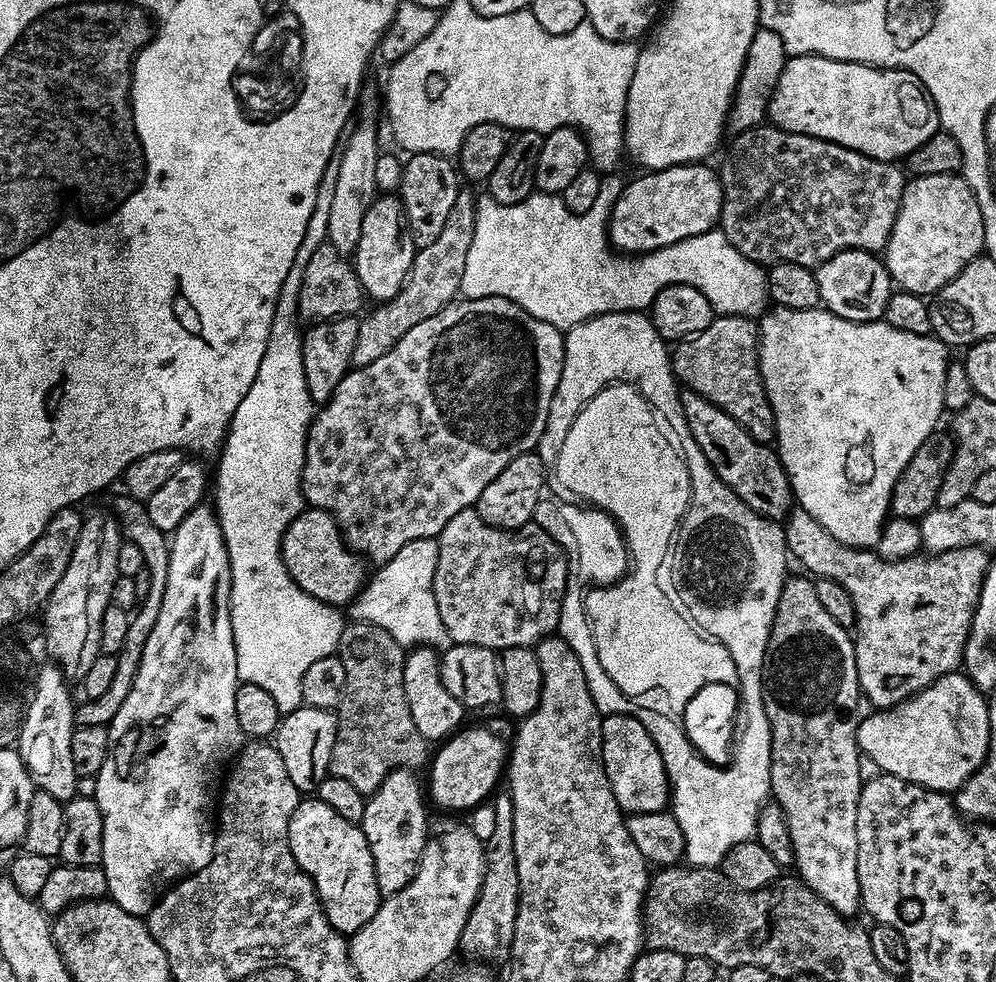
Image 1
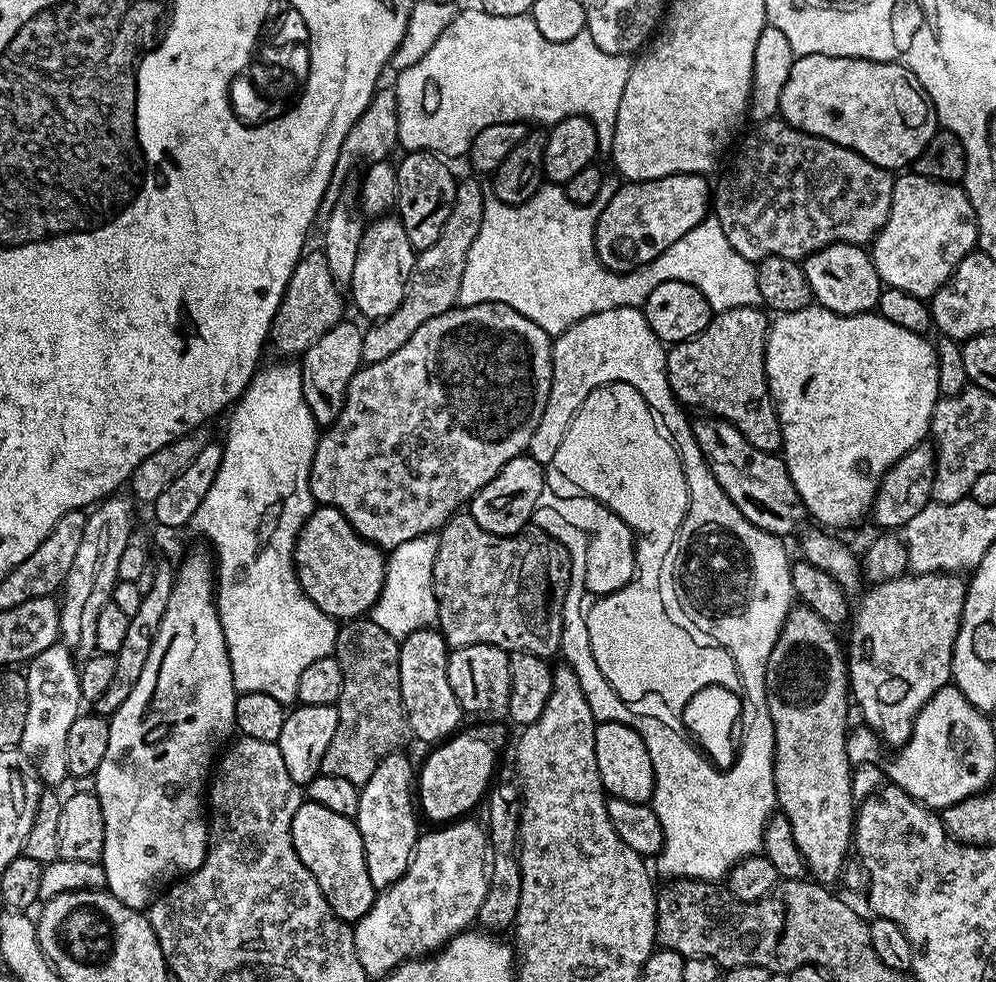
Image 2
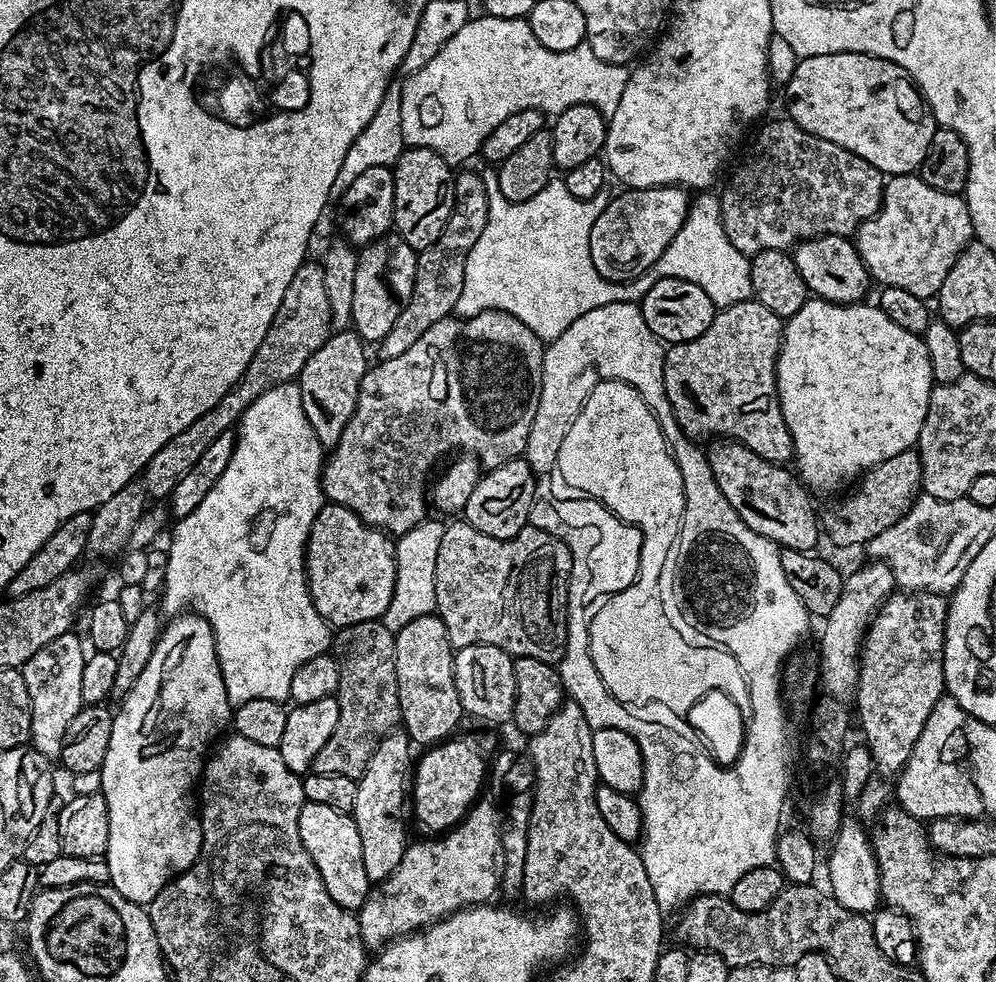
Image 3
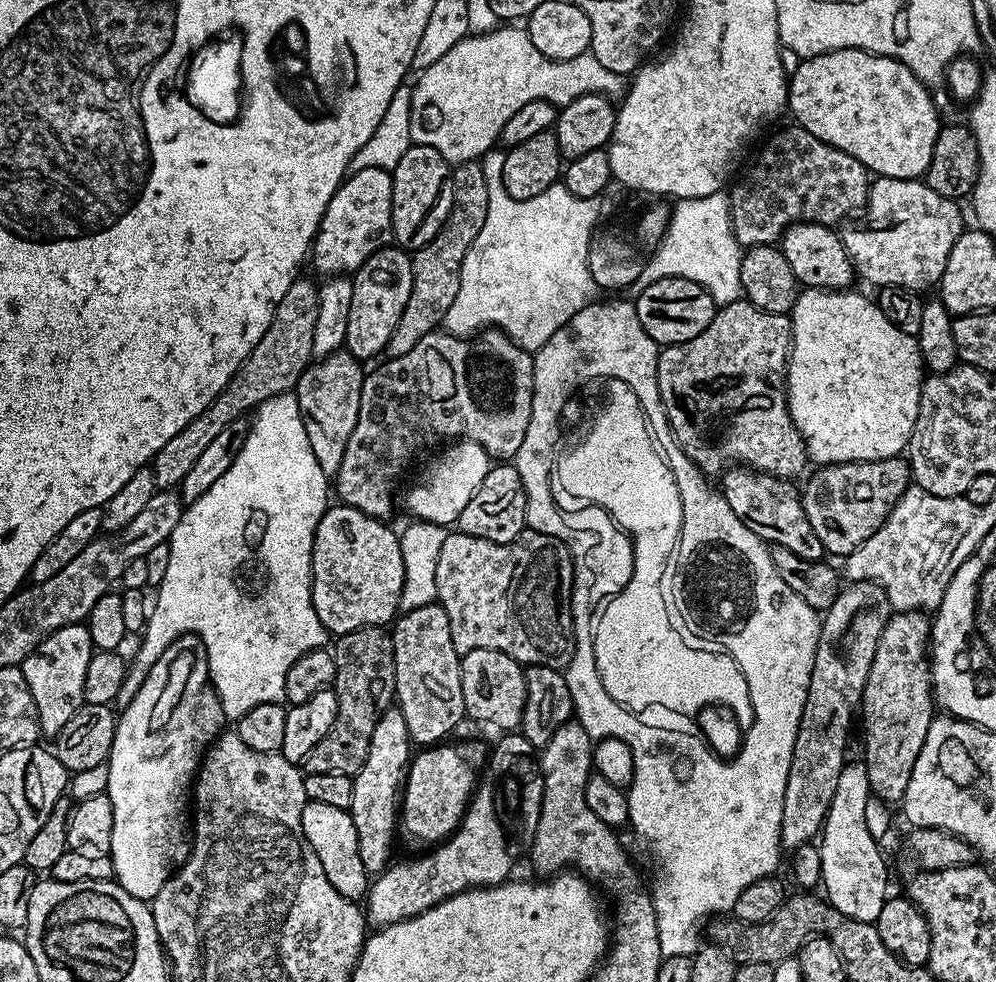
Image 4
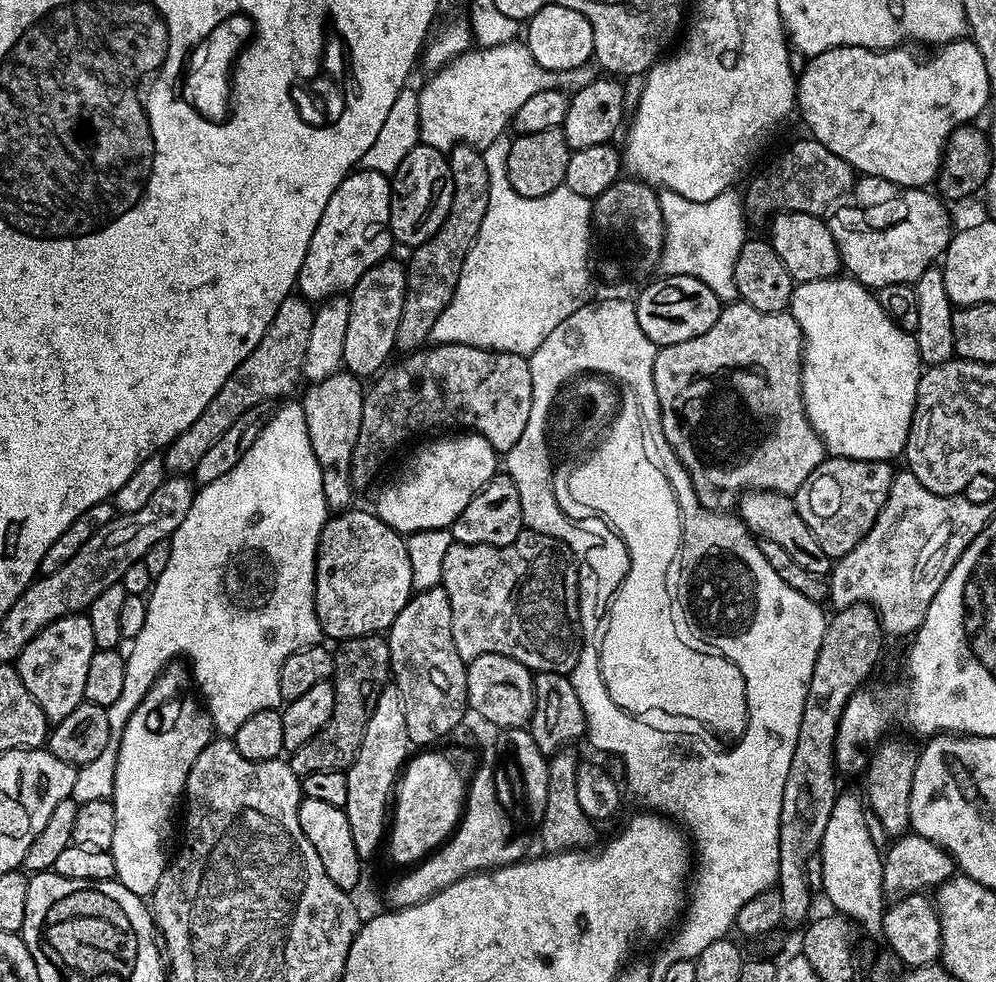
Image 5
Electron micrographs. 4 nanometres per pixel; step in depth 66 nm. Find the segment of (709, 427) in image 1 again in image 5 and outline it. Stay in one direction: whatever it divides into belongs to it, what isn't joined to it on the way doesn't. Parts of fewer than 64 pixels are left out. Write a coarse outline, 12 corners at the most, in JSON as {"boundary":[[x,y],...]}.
{"boundary":[[745,491],[738,515],[753,536],[778,542],[803,570],[834,567],[795,499]]}

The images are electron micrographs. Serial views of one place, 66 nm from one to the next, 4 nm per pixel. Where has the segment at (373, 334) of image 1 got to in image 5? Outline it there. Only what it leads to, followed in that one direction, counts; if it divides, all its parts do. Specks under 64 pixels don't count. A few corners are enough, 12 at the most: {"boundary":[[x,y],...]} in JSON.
{"boundary":[[479,147],[450,152],[446,222],[411,249],[396,348],[429,343],[490,202]]}

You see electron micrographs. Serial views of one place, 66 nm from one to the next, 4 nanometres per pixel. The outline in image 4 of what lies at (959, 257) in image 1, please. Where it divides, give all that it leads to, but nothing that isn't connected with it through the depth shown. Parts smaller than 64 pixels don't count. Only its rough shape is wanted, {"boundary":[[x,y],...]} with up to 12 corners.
{"boundary":[[876,176],[839,229],[857,277],[935,289],[966,231],[923,179]]}

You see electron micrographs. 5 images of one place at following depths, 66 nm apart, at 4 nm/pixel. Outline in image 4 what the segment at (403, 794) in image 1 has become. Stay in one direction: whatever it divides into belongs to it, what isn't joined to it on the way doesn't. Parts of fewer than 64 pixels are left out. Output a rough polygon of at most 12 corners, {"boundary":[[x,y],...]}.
{"boundary":[[387,708],[352,777],[369,874],[393,859],[410,763],[406,718]]}

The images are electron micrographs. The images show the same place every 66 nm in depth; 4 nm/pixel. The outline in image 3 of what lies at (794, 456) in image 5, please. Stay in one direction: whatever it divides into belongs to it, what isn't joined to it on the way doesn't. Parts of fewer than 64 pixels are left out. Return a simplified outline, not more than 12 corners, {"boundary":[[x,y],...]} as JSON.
{"boundary":[[754,298],[665,351],[685,436],[793,459],[782,317]]}

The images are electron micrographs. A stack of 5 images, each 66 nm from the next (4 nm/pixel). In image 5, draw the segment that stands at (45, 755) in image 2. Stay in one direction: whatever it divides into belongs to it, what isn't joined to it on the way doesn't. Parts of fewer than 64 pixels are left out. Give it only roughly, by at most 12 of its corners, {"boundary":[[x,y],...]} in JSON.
{"boundary":[[86,614],[47,624],[15,660],[49,722],[85,703]]}

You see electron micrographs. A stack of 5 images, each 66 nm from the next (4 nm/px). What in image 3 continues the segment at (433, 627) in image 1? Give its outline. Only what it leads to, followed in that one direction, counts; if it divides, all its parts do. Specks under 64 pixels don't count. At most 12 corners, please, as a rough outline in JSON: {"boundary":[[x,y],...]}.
{"boundary":[[424,519],[395,541],[391,632],[436,612],[445,521]]}

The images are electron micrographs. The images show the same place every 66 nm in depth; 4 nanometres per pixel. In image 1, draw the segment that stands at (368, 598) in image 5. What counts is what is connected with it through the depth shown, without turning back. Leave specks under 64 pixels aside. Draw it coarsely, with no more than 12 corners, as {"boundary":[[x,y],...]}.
{"boundary":[[305,507],[286,526],[290,578],[323,604],[351,605],[365,561],[336,519]]}

